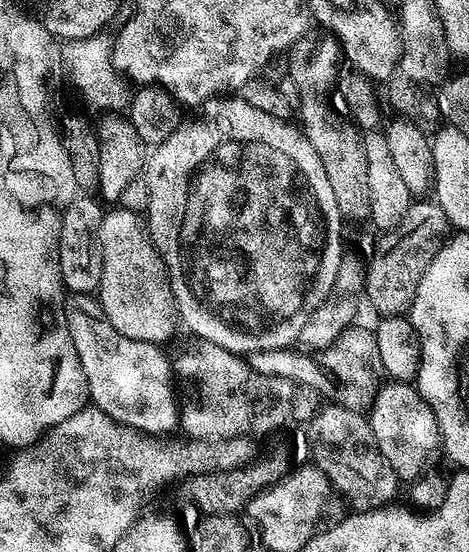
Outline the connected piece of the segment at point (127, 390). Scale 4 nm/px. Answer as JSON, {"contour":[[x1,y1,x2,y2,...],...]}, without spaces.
{"contour":[[66,294,63,299,63,318,67,325,67,333,71,333,71,345,75,345,75,353,79,357,79,365,83,365,83,377,87,381,89,398,92,406,98,411,107,413,116,423,130,427,150,437,168,436,168,431,178,426,179,407,177,411,177,395,173,392,175,372,169,357,165,357,162,348,155,343,131,341,131,337,123,337,107,321,100,302,93,295]]}

